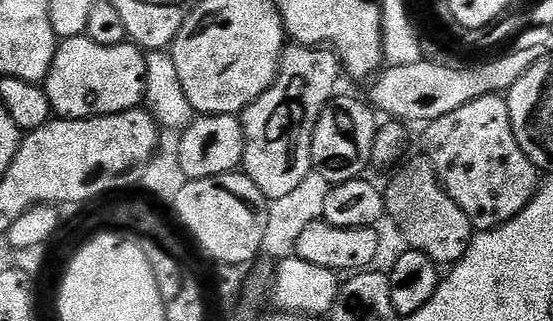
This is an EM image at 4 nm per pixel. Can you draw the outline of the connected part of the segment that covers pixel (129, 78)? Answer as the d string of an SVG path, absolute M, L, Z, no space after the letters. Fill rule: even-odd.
M85 35L69 37L60 40L45 88L52 110L60 118L80 121L82 117L104 117L144 104L146 70L144 50L134 43L103 47Z

